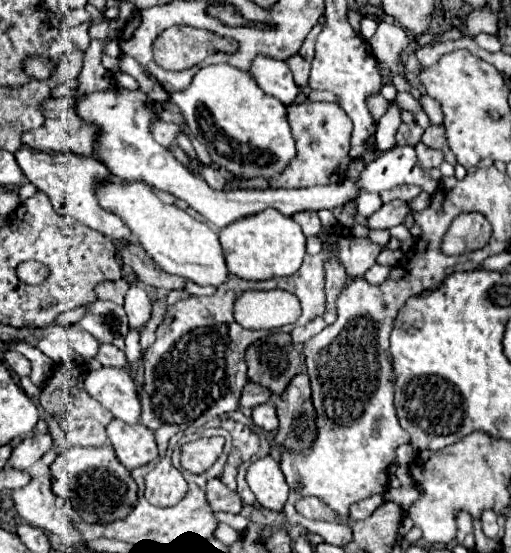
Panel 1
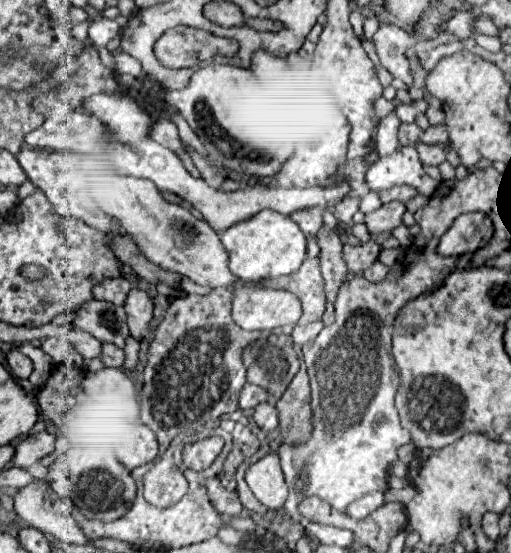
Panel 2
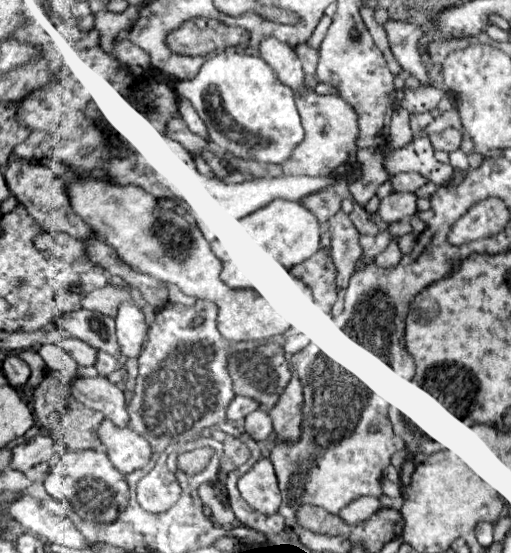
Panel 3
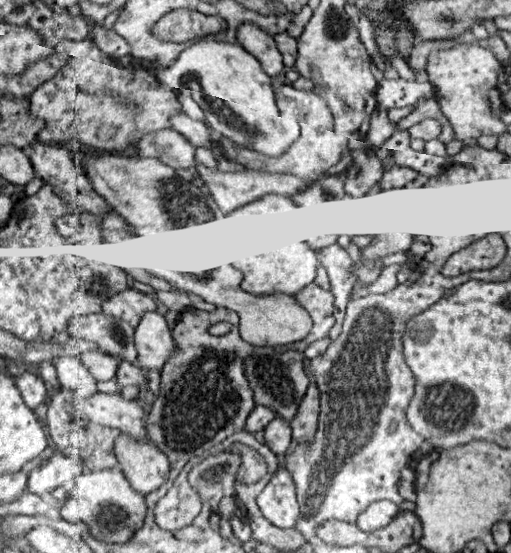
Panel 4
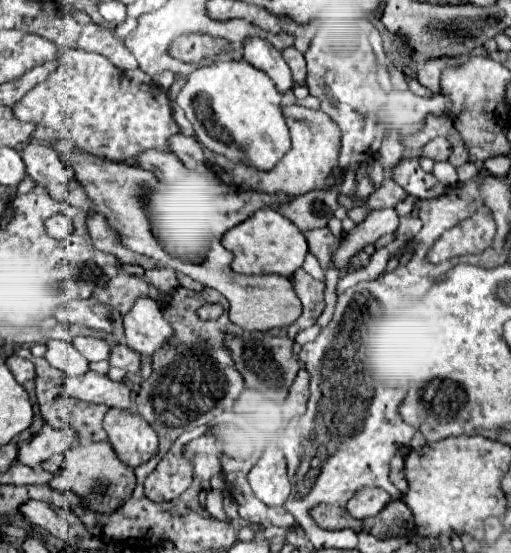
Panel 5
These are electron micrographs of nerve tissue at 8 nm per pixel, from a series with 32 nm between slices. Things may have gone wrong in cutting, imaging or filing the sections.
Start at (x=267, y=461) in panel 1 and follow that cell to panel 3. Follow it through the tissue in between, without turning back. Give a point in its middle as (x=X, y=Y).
(x=259, y=487)

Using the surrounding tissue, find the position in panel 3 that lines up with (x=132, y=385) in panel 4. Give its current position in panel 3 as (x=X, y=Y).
(x=114, y=373)

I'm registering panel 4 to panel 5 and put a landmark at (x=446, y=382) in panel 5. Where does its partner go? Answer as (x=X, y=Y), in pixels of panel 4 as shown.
(x=455, y=387)

